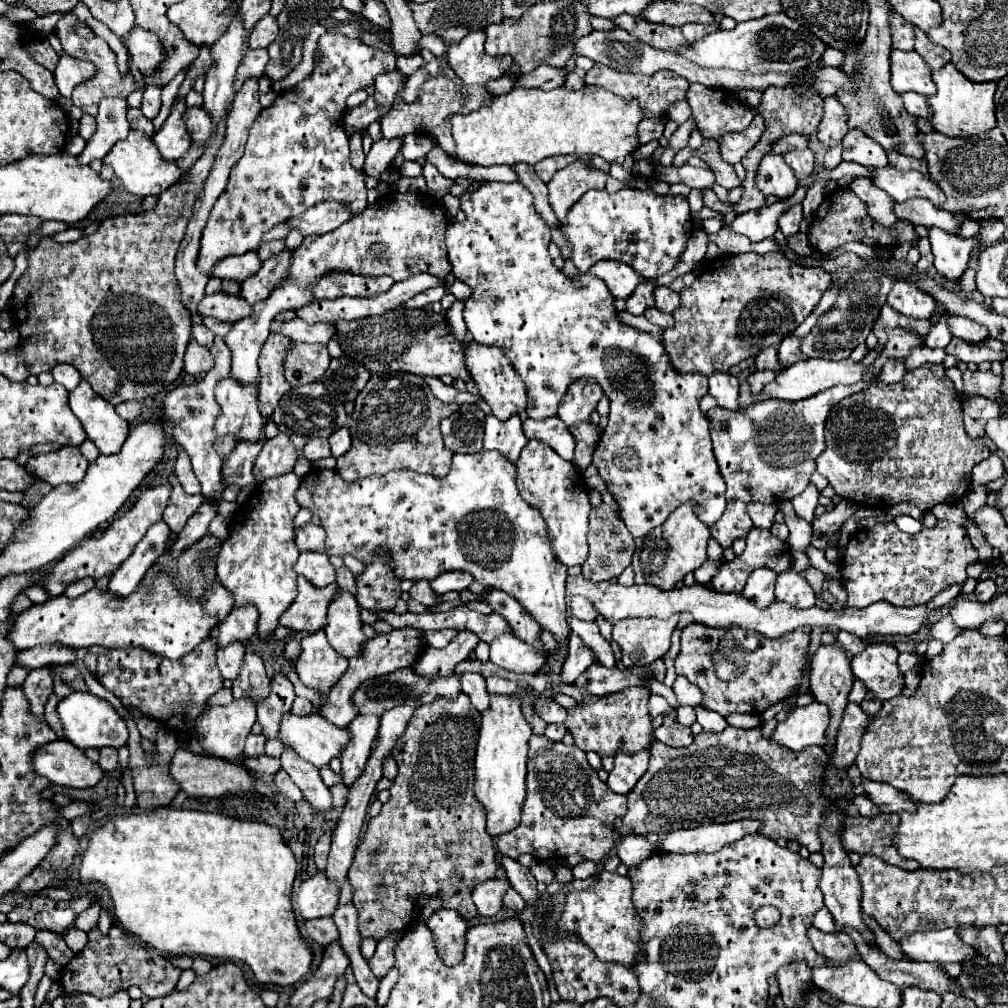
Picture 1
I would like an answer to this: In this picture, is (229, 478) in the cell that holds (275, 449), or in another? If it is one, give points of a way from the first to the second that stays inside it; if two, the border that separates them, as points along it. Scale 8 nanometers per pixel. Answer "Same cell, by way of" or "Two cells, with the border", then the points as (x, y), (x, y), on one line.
Two cells, with the border (260, 482), (254, 474), (253, 465), (266, 441)

